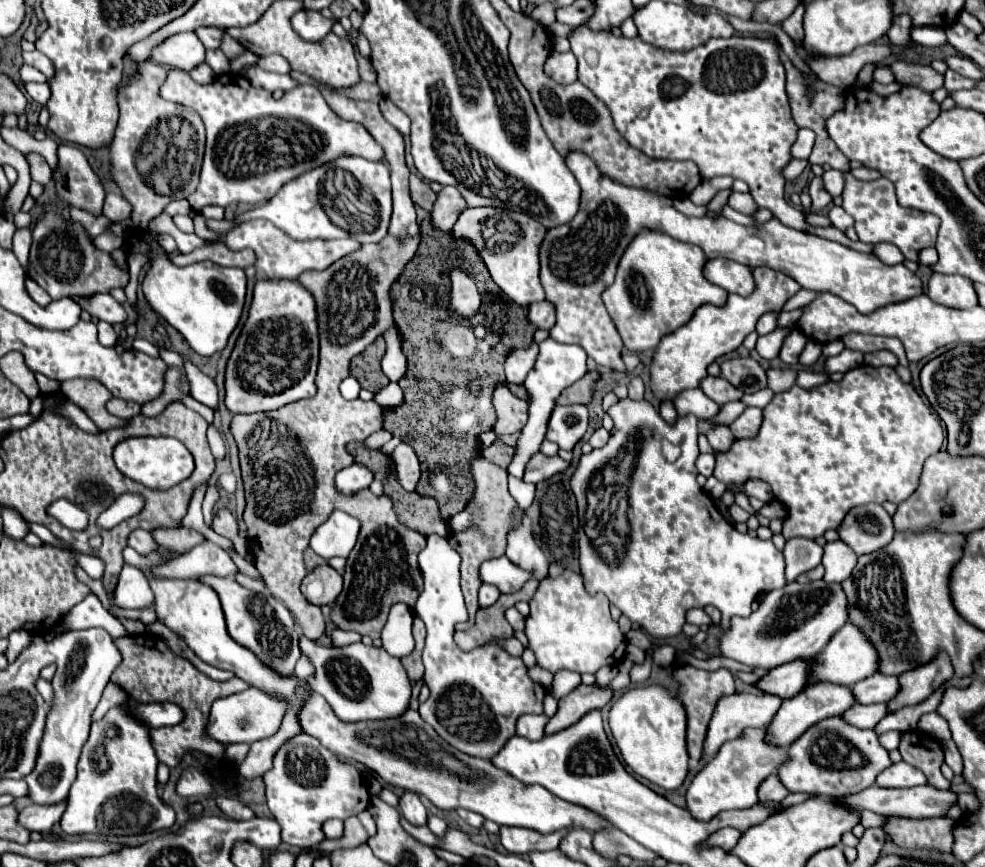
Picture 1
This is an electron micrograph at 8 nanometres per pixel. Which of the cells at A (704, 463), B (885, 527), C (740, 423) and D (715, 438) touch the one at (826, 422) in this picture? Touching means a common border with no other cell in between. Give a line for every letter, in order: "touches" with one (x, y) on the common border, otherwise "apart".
A: touches (714, 463)
B: touches (857, 506)
C: touches (758, 429)
D: touches (726, 450)

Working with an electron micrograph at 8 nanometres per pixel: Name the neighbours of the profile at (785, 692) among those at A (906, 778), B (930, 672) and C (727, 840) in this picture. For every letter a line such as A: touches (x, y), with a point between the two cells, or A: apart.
A: apart
B: apart
C: apart

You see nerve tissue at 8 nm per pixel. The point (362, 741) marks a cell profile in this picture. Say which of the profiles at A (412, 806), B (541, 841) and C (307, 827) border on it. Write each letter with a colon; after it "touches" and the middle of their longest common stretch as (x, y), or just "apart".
A: touches (415, 793)
B: touches (534, 829)
C: touches (325, 746)

